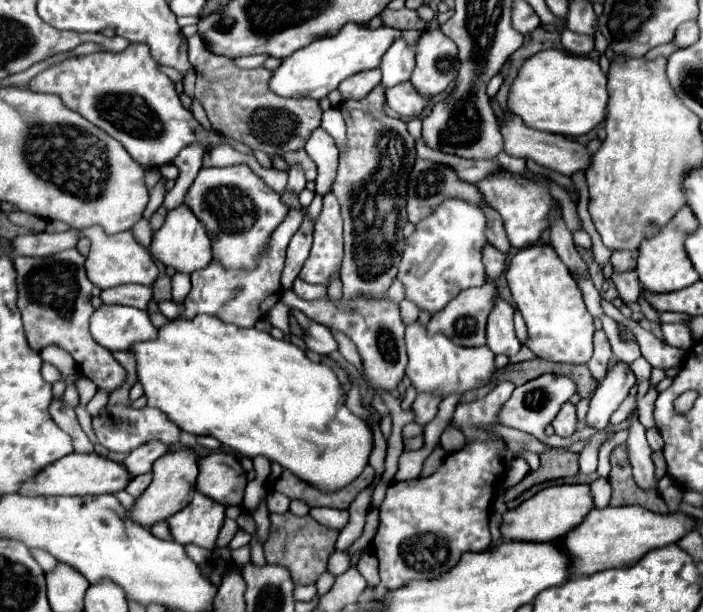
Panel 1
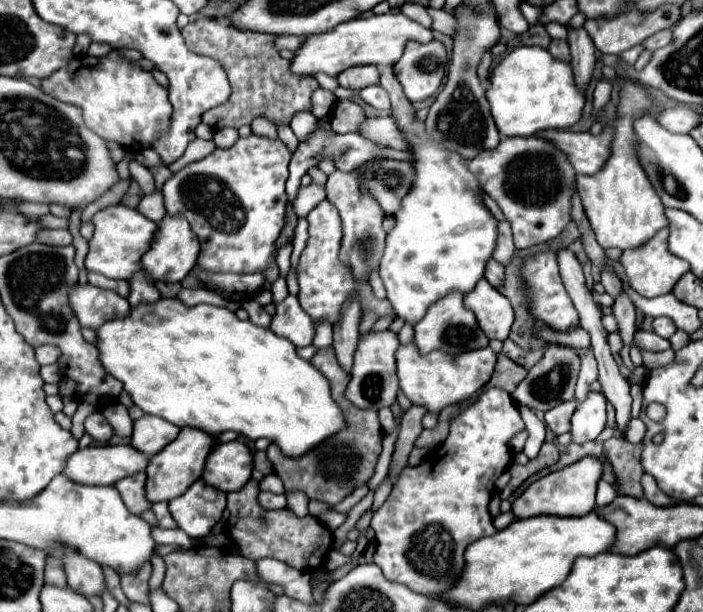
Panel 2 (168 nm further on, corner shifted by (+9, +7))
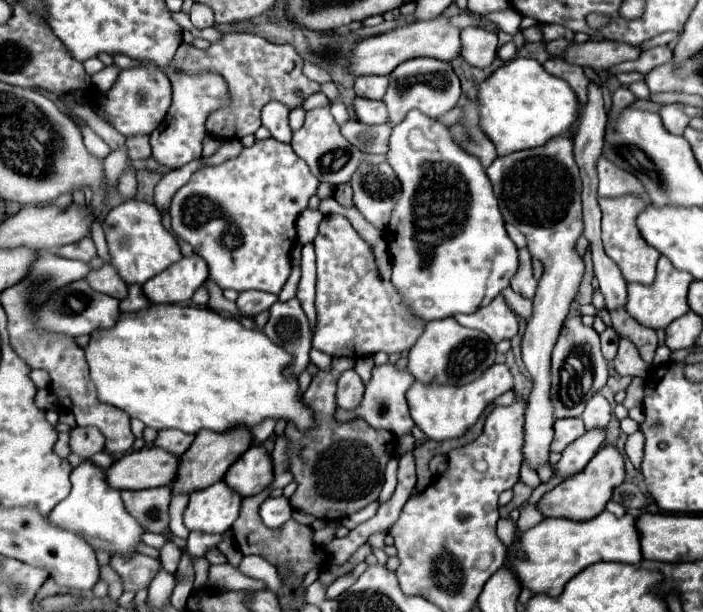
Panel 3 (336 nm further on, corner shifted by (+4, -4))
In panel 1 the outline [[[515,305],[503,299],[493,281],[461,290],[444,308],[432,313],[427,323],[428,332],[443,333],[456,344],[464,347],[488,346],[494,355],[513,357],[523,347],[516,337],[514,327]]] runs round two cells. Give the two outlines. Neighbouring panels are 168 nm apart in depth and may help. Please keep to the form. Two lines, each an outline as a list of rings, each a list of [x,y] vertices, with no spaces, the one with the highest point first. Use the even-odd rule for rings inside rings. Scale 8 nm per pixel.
[[[486,281],[480,286],[461,290],[455,298],[450,300],[444,308],[432,313],[427,323],[428,332],[443,333],[451,338],[456,344],[464,347],[476,347],[486,345],[487,319],[492,312],[498,293],[497,286],[493,281]]]
[[[497,296],[492,312],[487,319],[485,334],[486,346],[494,355],[506,355],[511,358],[523,347],[514,333],[515,310],[512,300]]]

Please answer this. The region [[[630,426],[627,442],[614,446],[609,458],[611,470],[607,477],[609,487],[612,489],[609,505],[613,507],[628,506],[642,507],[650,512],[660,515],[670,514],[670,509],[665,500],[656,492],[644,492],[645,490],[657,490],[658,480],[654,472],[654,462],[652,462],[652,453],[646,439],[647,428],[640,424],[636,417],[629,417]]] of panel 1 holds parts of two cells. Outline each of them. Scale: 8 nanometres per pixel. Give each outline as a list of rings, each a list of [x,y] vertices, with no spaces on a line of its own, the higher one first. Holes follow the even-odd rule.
[[[629,417],[630,426],[627,442],[627,455],[629,464],[633,468],[633,479],[640,489],[657,490],[658,480],[654,472],[654,462],[652,462],[652,453],[646,439],[647,428],[640,424],[636,417]]]
[[[627,444],[614,446],[609,458],[611,470],[607,477],[612,489],[609,505],[613,507],[642,507],[660,515],[670,514],[665,500],[656,492],[644,492],[635,484],[633,468],[629,464]]]

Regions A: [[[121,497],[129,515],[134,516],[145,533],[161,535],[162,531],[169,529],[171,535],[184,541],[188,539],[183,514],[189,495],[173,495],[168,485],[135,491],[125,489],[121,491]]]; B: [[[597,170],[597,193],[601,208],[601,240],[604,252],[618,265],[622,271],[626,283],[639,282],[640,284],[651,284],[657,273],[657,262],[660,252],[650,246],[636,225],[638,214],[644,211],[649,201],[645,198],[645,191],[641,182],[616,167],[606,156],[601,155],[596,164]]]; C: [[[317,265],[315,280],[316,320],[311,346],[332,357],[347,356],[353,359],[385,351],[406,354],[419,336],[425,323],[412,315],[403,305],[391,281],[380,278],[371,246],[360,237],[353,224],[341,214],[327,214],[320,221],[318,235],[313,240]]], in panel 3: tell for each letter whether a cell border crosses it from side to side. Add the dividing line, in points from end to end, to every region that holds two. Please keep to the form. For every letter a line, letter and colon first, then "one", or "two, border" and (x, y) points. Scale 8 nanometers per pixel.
A: two, border (173, 495), (168, 504), (169, 528)
B: two, border (599, 197), (621, 196), (625, 193), (636, 193), (644, 197)
C: one

